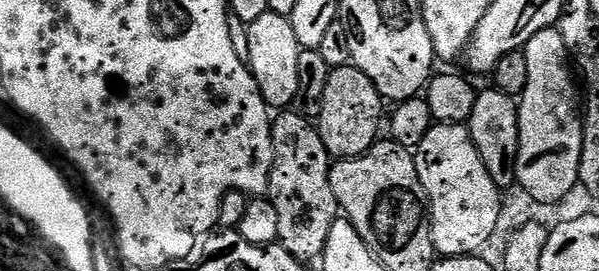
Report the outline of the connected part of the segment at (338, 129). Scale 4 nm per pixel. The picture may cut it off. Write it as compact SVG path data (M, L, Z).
M352 65L335 67L330 70L329 76L327 77L327 93L323 93L323 109L321 110L319 120L319 130L323 145L334 160L354 159L355 156L362 155L374 143L378 142L379 135L377 135L377 130L380 127L382 130L383 127L381 106L383 106L381 94L377 91L377 86L371 81L371 77L367 77L367 73L363 73L359 68Z

